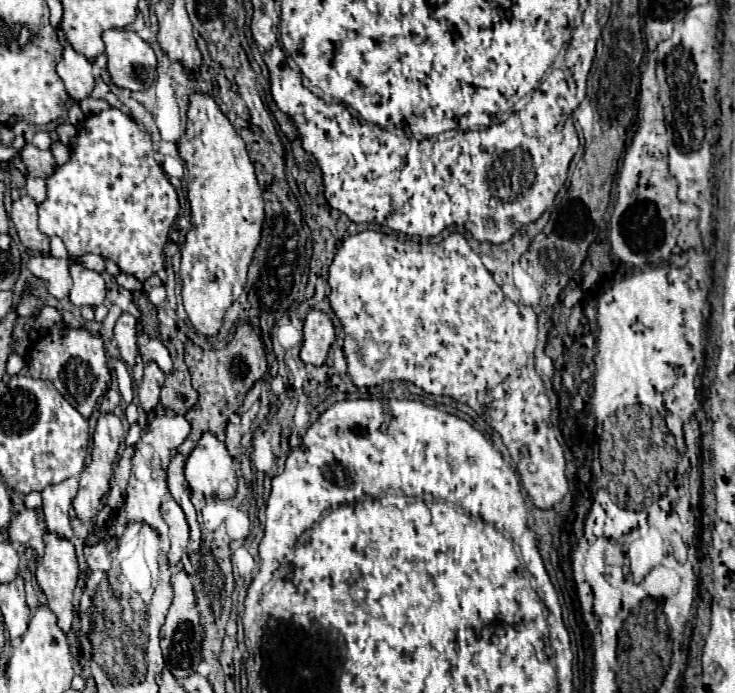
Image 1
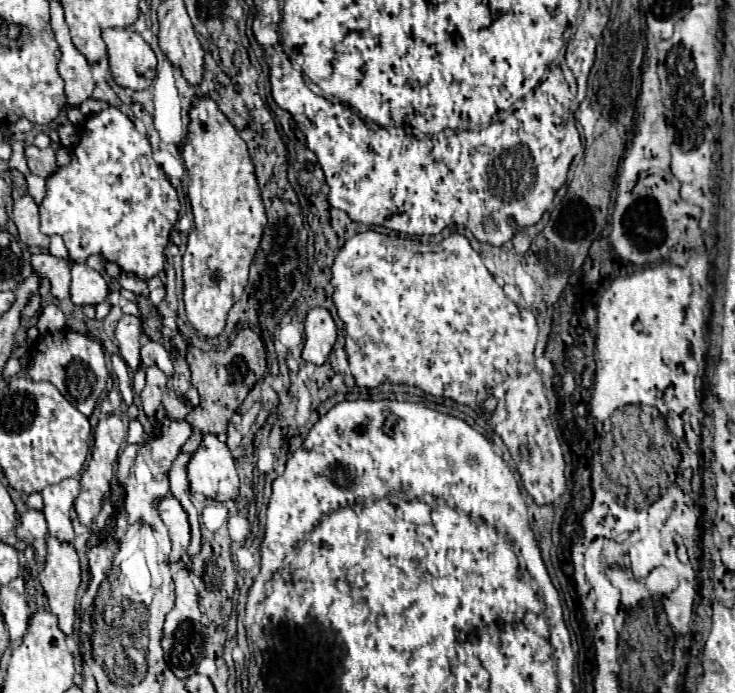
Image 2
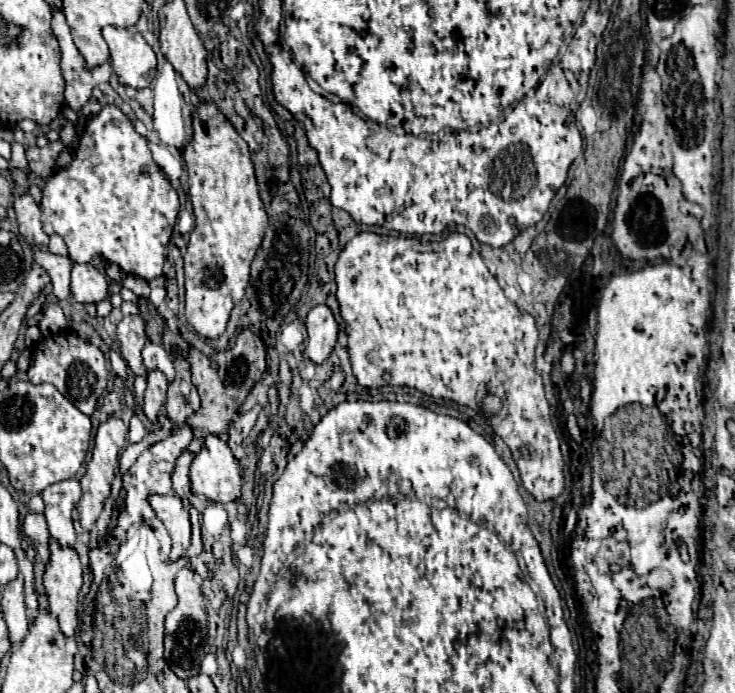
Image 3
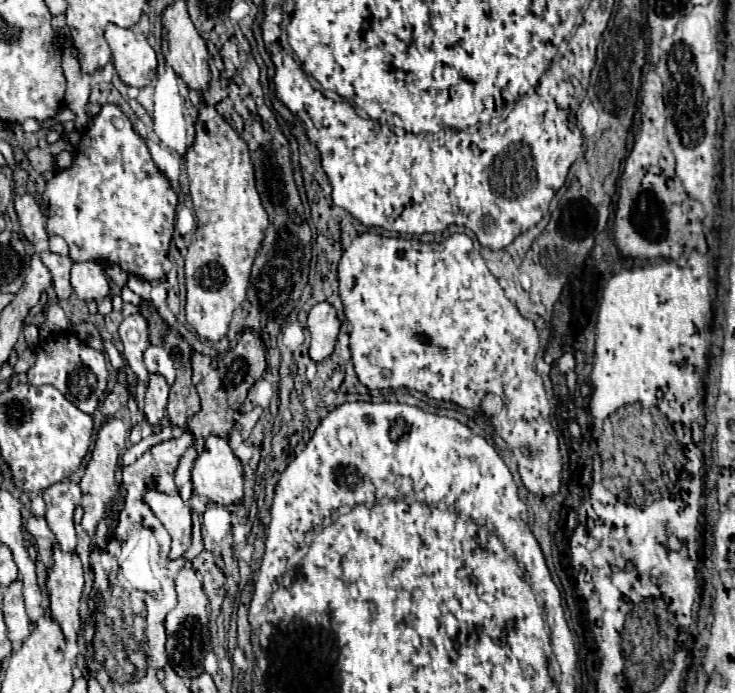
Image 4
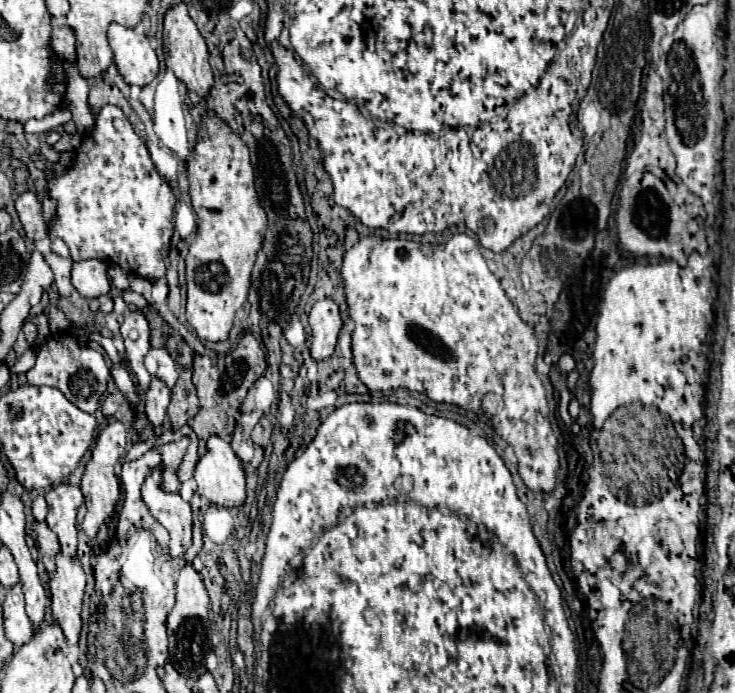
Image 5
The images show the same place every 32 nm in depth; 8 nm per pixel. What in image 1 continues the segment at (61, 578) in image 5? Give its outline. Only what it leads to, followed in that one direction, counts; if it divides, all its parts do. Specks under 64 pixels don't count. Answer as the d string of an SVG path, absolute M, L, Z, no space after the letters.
M46 532L44 536L44 544L46 544L46 554L42 558L42 562L38 564L38 570L36 570L36 578L38 578L38 584L40 588L44 590L46 598L48 598L48 606L50 610L58 616L58 626L64 630L64 632L70 632L72 628L72 600L74 600L74 588L76 588L76 582L78 582L78 560L76 560L76 552L74 552L74 544L70 540L60 540L60 536L52 534L52 532Z

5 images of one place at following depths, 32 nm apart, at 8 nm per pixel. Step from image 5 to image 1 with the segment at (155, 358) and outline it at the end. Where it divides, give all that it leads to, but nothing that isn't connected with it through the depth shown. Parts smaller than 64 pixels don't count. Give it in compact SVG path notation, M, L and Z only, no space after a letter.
M144 338L140 342L140 356L142 360L148 364L148 362L156 362L160 366L162 372L172 372L172 358L168 354L168 350L164 348L164 344L156 338Z

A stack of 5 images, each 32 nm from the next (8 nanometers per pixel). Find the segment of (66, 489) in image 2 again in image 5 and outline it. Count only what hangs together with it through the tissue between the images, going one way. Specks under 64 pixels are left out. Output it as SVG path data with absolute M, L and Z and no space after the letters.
M68 482L54 486L46 494L48 502L48 526L58 536L62 554L76 558L76 514L78 508L84 504L84 496L78 486Z

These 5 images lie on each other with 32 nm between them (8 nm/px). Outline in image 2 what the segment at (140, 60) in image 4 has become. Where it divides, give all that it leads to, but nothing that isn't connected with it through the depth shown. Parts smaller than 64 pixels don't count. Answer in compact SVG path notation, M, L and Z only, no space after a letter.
M106 28L102 38L108 46L110 70L118 86L148 88L156 78L156 56L144 38L128 28Z

